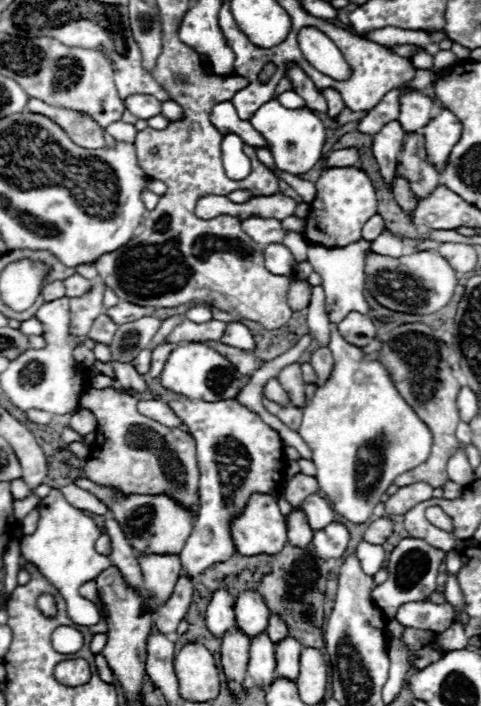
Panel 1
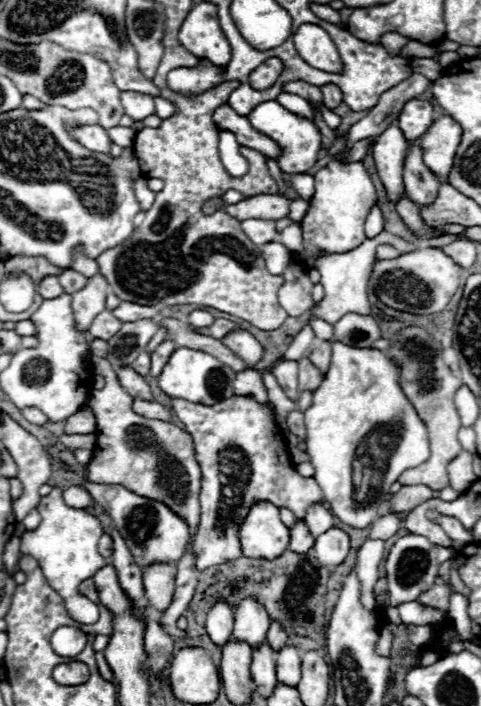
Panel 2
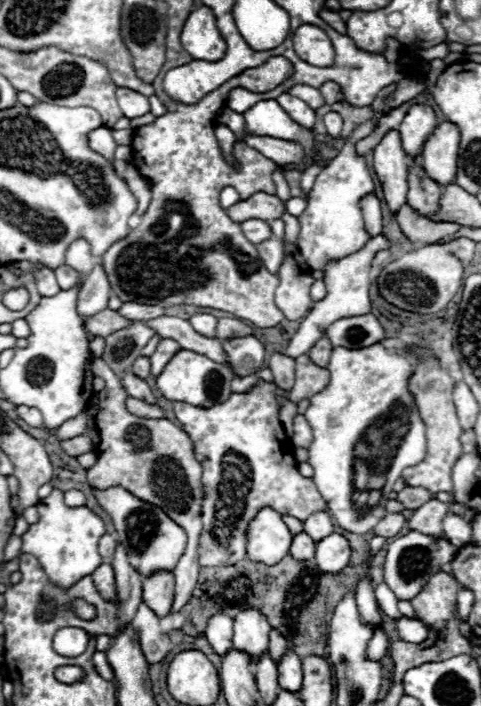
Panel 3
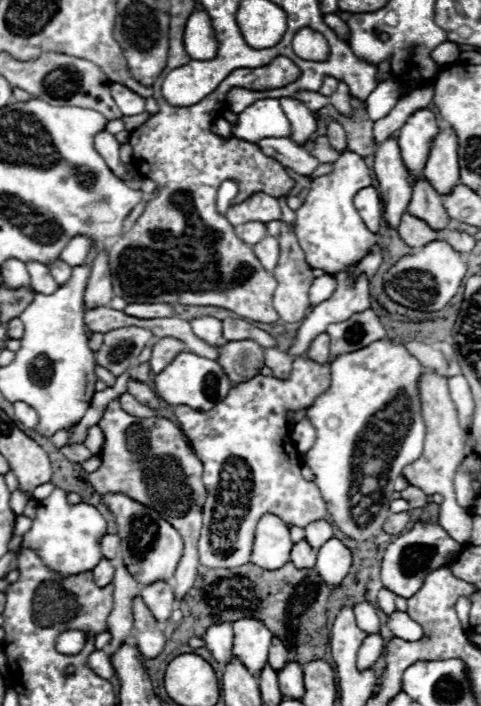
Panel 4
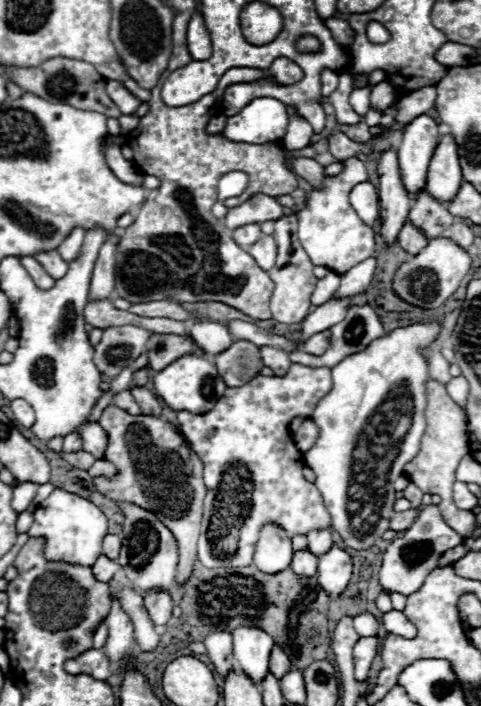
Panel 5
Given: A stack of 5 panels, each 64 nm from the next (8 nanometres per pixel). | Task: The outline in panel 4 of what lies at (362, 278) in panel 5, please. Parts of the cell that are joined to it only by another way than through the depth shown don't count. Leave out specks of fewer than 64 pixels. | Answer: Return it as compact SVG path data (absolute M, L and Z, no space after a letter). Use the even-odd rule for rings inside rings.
M370 254L366 260L360 262L360 270L366 272L370 278L380 268L380 264L382 264L382 254Z

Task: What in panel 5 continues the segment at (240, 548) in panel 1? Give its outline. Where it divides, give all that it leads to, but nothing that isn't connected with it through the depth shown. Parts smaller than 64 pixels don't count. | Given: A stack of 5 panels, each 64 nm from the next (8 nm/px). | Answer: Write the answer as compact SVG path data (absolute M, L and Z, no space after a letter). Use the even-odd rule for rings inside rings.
M264 524L254 550L254 566L262 572L276 574L290 566L292 554L288 534L276 524Z

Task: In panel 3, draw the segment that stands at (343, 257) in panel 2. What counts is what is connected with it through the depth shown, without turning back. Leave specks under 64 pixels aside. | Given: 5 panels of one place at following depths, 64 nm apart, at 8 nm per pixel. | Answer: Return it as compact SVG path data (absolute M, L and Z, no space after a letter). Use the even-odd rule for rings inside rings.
M378 234L374 238L370 238L370 242L366 242L364 248L360 248L358 252L340 258L340 260L332 260L324 266L322 274L324 274L324 284L326 284L326 296L324 300L316 302L314 308L308 312L308 316L304 318L302 326L298 328L298 332L294 334L294 338L290 340L290 346L286 348L286 356L290 358L298 358L302 354L308 354L310 346L314 346L314 342L322 336L324 328L332 322L336 322L338 318L346 318L346 316L358 316L358 314L368 314L370 312L370 298L368 298L368 288L370 288L370 268L372 268L372 258L378 250L382 248L390 248L392 242L384 236Z

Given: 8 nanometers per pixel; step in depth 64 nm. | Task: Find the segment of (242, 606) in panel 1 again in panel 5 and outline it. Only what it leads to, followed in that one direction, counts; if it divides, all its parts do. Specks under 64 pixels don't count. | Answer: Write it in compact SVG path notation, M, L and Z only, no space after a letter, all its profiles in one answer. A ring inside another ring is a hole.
M238 626L234 632L234 658L238 660L238 668L246 670L256 684L262 682L262 676L268 672L270 650L274 640L270 634L256 626Z

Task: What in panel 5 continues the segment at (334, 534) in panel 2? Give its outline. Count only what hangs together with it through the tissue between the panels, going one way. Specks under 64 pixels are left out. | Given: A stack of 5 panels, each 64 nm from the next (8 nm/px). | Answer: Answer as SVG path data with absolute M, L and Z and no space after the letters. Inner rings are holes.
M338 546L318 558L318 582L330 594L330 598L344 592L352 576L352 558Z

